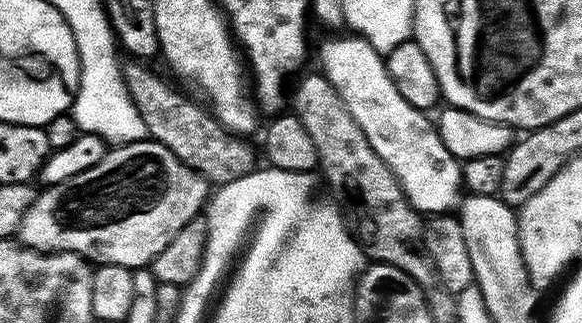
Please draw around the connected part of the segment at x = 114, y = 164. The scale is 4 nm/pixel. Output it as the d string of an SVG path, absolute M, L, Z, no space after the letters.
M146 139L116 145L108 148L92 168L57 185L46 186L43 193L30 202L32 205L26 206L17 225L17 237L26 248L39 252L69 252L98 266L120 265L132 271L142 269L150 266L155 257L169 247L169 239L173 239L185 223L204 212L207 189L207 180L185 167L185 163L159 141Z

